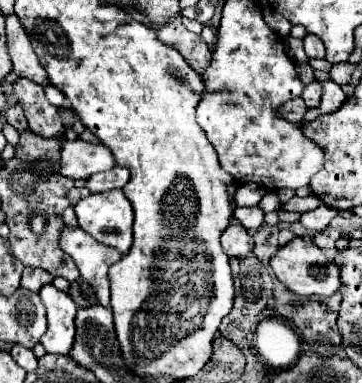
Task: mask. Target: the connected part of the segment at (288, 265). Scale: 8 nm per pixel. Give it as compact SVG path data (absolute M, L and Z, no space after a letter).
M294 238L282 246L270 260L276 278L294 294L300 296L332 296L340 288L340 268L328 260L310 238Z

